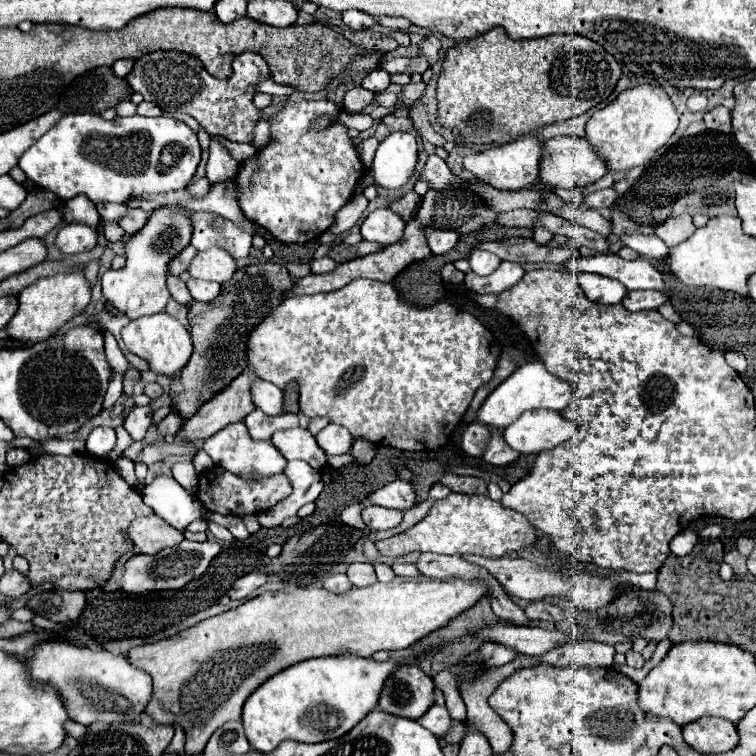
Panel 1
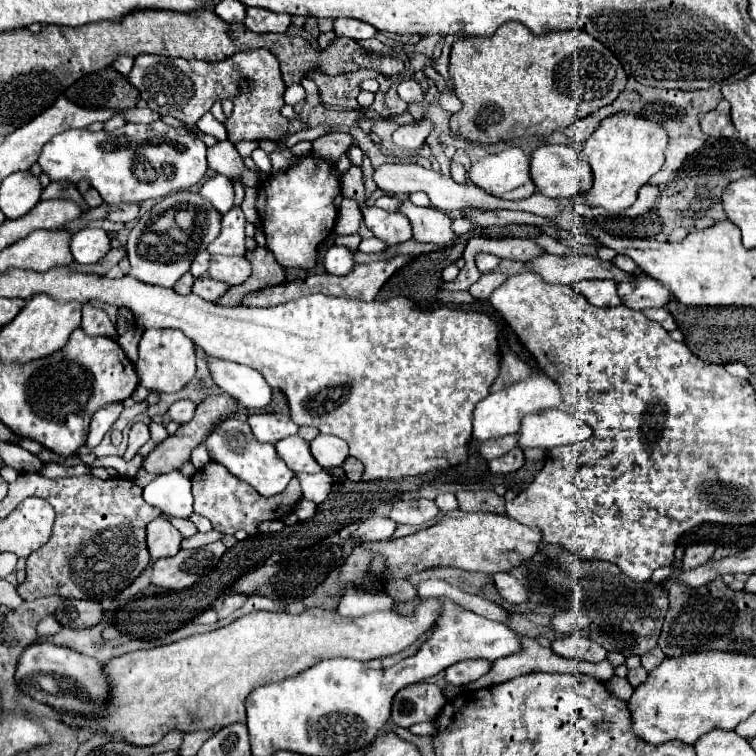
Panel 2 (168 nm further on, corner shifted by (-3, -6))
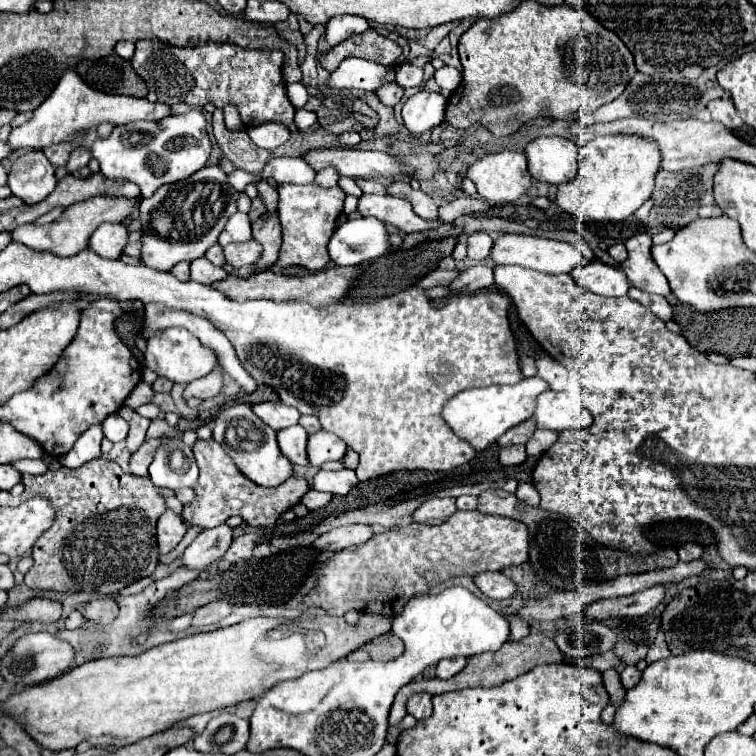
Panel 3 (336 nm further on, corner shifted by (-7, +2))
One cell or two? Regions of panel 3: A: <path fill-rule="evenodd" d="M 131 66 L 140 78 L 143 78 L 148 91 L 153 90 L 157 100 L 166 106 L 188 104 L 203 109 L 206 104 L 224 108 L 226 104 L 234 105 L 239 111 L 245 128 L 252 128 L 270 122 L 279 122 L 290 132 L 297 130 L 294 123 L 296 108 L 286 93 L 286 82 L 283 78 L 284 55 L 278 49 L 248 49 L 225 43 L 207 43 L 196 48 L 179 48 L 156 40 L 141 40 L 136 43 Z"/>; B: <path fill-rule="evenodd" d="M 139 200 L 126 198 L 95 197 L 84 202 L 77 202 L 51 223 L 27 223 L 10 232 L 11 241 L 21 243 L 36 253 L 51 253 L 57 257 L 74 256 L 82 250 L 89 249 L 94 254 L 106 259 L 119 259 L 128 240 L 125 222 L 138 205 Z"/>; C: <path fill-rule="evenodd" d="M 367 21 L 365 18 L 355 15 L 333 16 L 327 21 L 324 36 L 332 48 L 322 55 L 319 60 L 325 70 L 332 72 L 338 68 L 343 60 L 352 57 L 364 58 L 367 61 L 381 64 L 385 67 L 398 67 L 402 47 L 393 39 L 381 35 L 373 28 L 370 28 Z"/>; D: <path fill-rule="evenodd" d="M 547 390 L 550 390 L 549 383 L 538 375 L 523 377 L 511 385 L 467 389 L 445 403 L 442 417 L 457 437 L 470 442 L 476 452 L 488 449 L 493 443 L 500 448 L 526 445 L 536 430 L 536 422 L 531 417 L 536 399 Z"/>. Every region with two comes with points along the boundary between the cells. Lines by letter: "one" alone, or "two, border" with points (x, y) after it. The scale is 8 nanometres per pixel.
A: one
B: two, border (124, 223), (111, 221), (101, 223), (89, 235), (87, 240), (88, 248)
C: two, border (369, 28), (349, 35), (332, 47)
D: two, border (531, 418), (529, 417), (507, 429), (496, 442)

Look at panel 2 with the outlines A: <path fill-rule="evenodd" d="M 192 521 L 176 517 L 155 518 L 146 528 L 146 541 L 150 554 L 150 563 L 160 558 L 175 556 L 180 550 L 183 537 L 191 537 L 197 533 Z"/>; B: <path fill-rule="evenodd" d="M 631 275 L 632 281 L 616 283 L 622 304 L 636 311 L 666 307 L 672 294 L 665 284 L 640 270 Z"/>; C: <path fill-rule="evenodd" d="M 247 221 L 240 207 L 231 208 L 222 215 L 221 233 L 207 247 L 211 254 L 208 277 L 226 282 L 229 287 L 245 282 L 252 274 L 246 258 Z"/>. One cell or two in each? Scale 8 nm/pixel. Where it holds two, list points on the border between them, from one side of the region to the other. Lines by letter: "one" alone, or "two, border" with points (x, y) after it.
A: two, border (168, 517), (168, 520), (184, 536)
B: one
C: two, border (211, 255), (217, 253), (245, 255)

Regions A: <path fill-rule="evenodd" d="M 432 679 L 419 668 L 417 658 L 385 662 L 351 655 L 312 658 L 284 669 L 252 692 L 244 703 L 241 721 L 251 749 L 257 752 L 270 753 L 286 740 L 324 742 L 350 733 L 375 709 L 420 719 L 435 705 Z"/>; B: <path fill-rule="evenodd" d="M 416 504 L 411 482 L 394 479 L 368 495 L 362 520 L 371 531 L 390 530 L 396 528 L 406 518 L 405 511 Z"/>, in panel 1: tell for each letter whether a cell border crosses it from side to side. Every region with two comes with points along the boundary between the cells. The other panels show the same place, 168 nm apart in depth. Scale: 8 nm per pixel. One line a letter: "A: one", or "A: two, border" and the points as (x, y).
A: two, border (416, 663), (401, 664), (383, 682), (377, 699), (377, 708)
B: two, border (366, 503), (369, 502), (404, 512)

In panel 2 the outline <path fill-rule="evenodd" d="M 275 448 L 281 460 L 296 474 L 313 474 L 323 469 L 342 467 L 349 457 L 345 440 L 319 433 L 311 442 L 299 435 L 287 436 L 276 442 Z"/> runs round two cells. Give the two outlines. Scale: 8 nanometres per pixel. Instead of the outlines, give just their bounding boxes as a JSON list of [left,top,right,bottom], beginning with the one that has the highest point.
[[309,433,349,469],[275,435,322,474]]

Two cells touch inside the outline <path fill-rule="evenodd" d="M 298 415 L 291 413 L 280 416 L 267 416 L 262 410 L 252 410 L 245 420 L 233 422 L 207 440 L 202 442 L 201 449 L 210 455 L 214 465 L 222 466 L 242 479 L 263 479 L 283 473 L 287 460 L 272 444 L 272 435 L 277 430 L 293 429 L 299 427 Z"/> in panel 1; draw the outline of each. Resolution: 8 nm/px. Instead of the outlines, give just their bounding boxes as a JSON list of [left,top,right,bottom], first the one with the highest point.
[[243,408,299,441],[201,421,287,480]]

